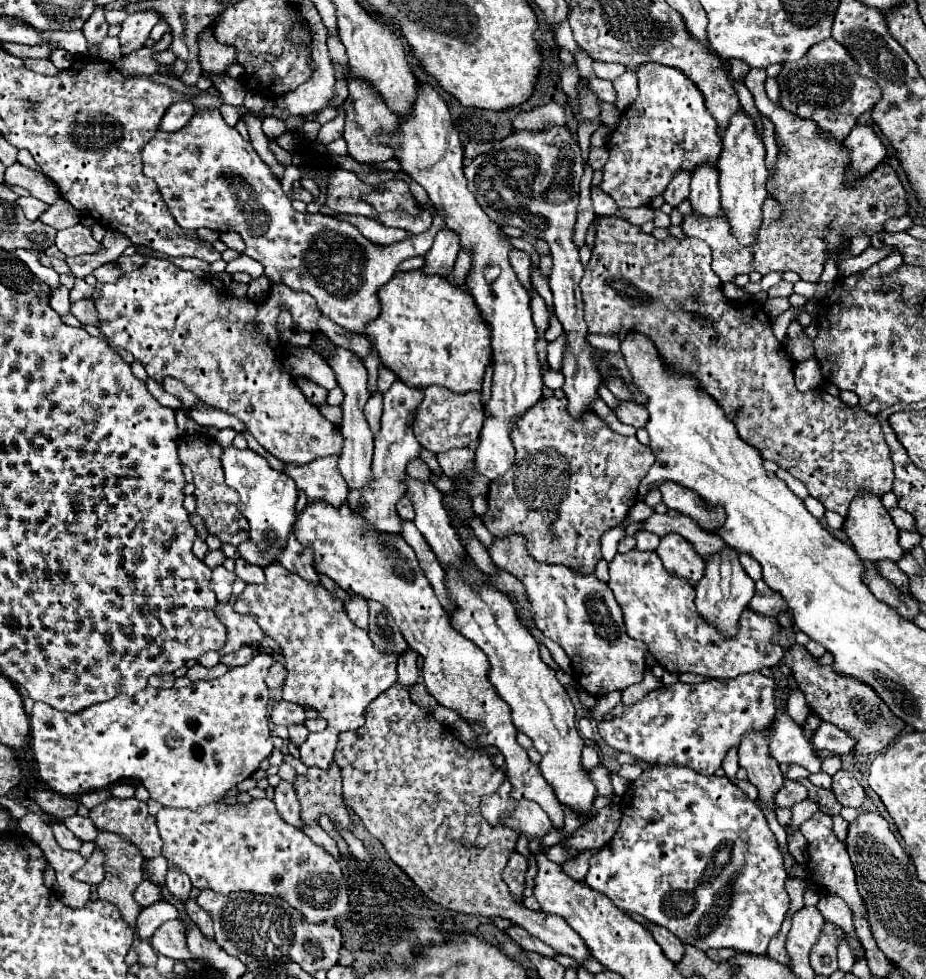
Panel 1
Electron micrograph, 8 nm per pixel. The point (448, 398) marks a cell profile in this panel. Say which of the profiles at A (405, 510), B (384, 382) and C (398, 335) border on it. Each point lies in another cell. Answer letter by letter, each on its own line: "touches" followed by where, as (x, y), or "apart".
A: apart
B: apart
C: touches (450, 389)

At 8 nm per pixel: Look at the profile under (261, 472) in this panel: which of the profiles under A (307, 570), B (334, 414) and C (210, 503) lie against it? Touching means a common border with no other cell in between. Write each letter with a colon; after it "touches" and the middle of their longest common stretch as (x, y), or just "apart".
A: touches (284, 546)
B: apart
C: touches (236, 491)

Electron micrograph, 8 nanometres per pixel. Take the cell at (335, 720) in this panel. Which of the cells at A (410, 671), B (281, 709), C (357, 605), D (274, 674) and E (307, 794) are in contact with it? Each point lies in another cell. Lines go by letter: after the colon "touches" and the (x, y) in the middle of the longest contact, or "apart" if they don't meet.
A: touches (396, 668)
B: touches (294, 703)
C: touches (350, 619)
D: touches (286, 674)
E: touches (321, 767)

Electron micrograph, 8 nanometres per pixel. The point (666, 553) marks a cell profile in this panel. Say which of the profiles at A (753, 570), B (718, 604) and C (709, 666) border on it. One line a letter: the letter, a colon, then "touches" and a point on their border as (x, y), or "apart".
A: apart
B: touches (703, 572)
C: touches (670, 572)

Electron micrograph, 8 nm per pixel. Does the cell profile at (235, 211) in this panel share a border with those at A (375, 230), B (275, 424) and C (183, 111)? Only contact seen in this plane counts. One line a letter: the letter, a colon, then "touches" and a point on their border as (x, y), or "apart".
A: touches (366, 237)
B: touches (300, 291)
C: touches (180, 128)

